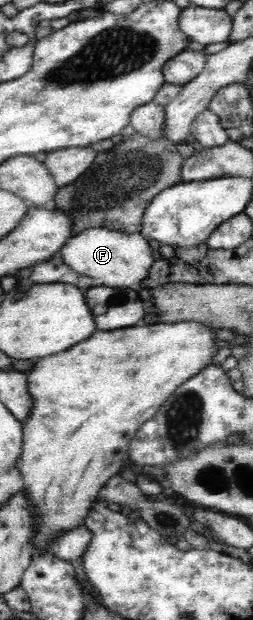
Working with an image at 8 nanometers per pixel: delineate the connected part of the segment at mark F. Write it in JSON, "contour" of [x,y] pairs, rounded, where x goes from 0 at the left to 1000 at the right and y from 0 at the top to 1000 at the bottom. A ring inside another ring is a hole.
{"contour":[[[352,365],[265,387],[229,408],[249,424],[289,439],[368,448],[383,460],[431,465],[455,460],[462,463],[534,460],[553,465],[613,421],[589,389],[553,376],[490,376],[482,371],[439,371],[423,365]]]}

